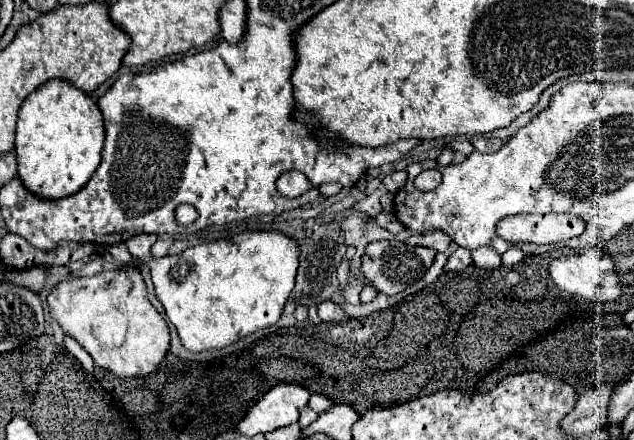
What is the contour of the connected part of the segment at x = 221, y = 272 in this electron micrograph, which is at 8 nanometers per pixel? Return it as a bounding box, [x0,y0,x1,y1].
[146,231,298,351]

